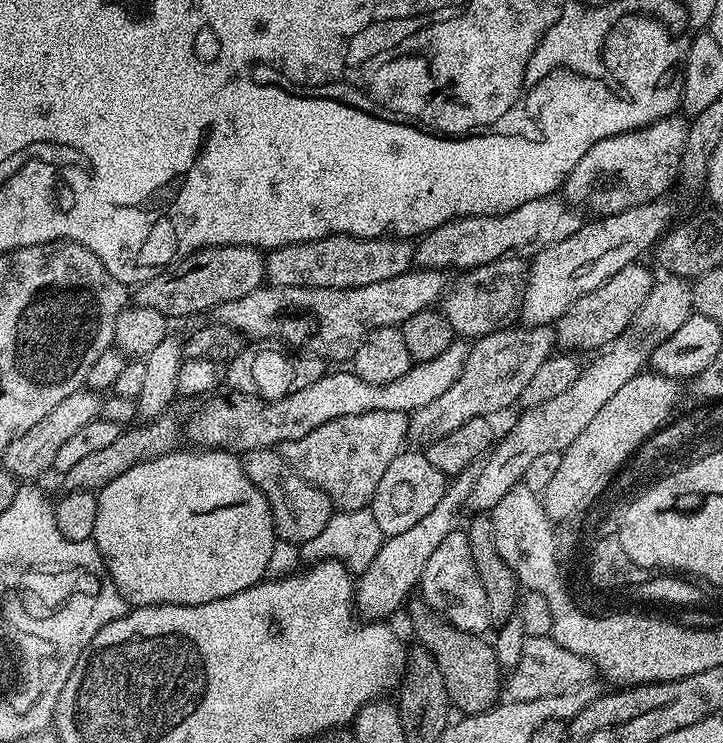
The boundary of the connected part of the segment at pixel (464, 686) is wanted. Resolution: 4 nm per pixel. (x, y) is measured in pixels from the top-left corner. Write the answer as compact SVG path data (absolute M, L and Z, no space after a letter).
M413 599L407 605L406 612L412 615L412 628L420 639L417 641L434 658L434 662L438 662L438 670L442 670L451 707L466 716L495 708L502 696L502 669L495 647L489 641L487 644L483 635L458 630L458 626L433 612L423 599Z

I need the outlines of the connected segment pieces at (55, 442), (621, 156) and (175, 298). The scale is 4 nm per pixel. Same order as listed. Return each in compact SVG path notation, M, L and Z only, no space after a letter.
M81 390L70 394L70 398L58 402L58 406L54 406L54 410L50 410L50 414L46 414L46 418L42 418L42 422L30 426L30 430L26 430L26 434L18 434L18 438L14 438L14 442L10 442L10 446L6 446L6 450L2 453L3 471L9 472L11 476L24 482L35 481L37 479L35 476L40 476L44 471L52 468L54 458L58 458L58 449L79 428L86 426L86 422L100 416L101 401L101 397L97 393L91 390Z
M673 114L645 128L594 142L594 146L578 158L578 166L574 166L564 179L563 199L597 217L613 216L622 210L661 199L667 193L664 191L677 183L680 175L682 150L686 150L689 126L689 121L683 118L683 115Z
M225 244L218 248L201 248L199 252L159 269L154 278L135 285L134 300L139 306L150 306L163 316L196 316L199 312L211 313L222 302L234 302L234 298L243 298L250 290L265 283L265 253L259 248L245 244Z

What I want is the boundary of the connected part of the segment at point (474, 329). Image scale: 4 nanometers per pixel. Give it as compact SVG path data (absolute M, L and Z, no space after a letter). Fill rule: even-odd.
M511 256L461 273L454 284L454 291L447 291L440 302L440 311L450 322L453 333L466 340L477 340L497 331L519 307L528 269L525 259Z

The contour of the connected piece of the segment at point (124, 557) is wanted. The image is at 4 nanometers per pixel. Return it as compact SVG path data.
M177 450L167 452L162 458L154 458L150 462L142 462L138 466L130 466L126 474L118 474L114 482L110 482L98 493L98 519L94 522L92 539L96 541L98 550L104 559L112 584L118 586L125 605L138 608L149 608L155 604L177 604L178 606L202 606L206 602L214 602L222 598L230 598L247 588L261 583L269 575L268 563L278 539L276 527L272 521L272 511L258 486L250 482L246 470L242 470L240 456L235 452L221 452L219 450L192 450L183 452Z

